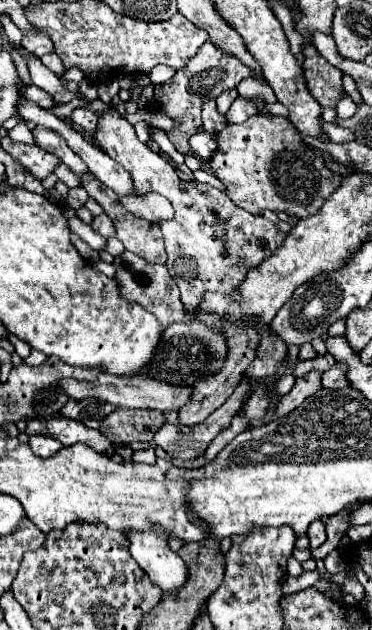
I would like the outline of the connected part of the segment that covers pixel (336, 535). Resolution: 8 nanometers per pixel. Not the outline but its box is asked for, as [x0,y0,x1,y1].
[311,506,355,560]

